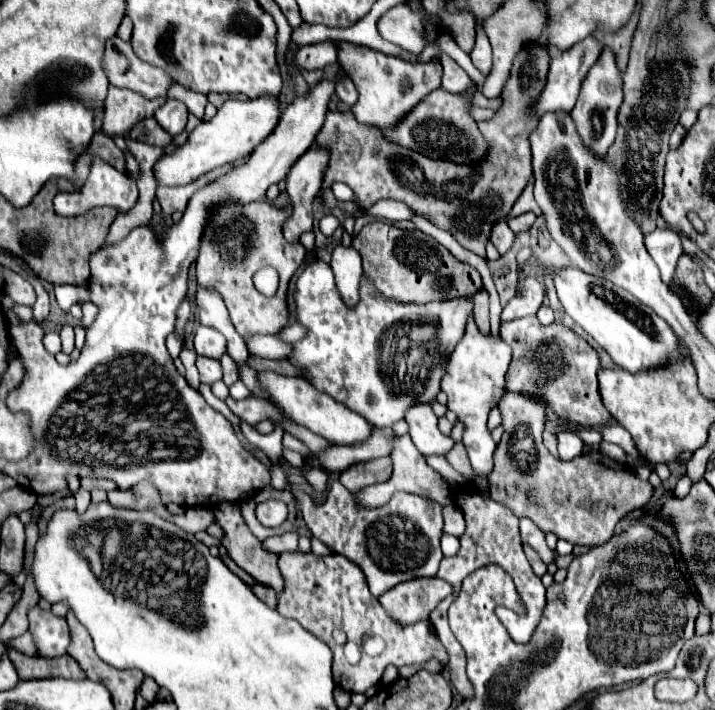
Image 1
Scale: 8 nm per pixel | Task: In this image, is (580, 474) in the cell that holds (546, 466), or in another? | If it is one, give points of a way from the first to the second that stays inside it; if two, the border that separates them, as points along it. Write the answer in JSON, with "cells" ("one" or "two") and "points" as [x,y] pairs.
{"cells":"one","points":[[563,467]]}

